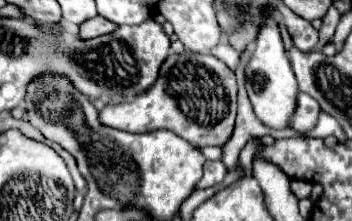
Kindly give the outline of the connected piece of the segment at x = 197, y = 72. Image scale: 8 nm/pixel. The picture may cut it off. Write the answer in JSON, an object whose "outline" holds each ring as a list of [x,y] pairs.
{"outline":[[[171,54],[159,70],[157,82],[133,102],[121,102],[105,106],[99,112],[99,120],[105,126],[145,134],[155,130],[171,130],[193,148],[221,146],[225,144],[235,126],[237,114],[237,82],[233,70],[229,70],[219,58],[211,54]]]}

